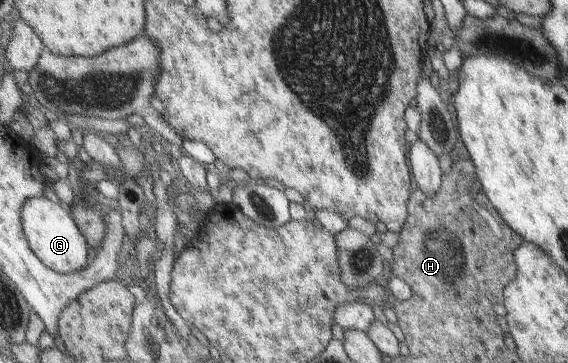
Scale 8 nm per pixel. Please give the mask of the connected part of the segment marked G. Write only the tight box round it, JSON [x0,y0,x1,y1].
[22,197,89,273]

